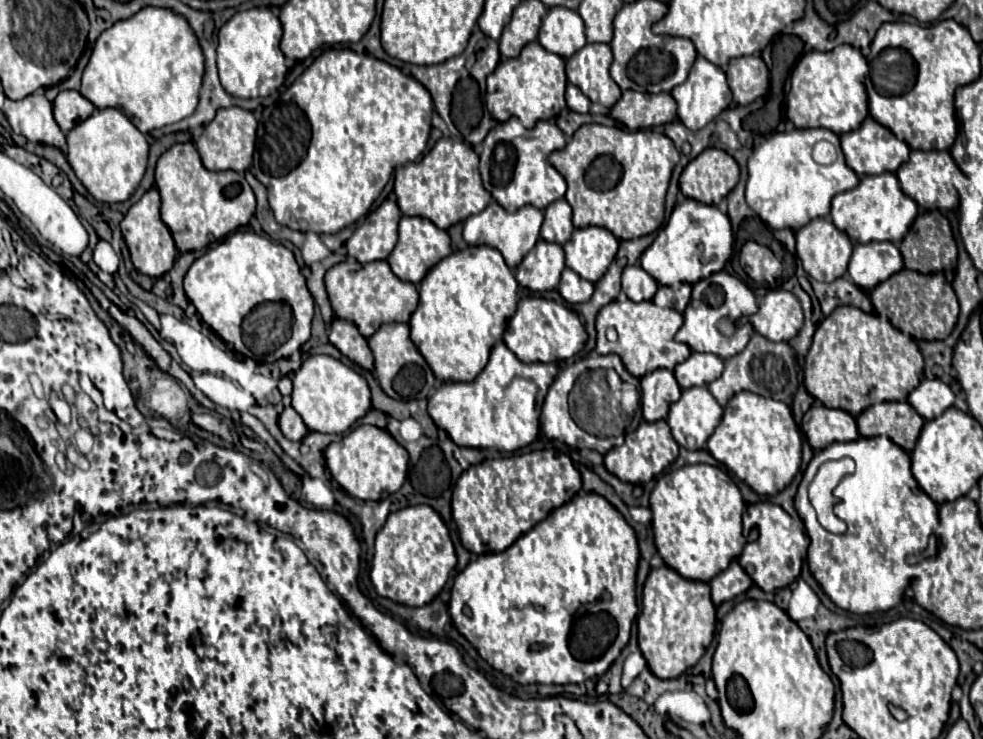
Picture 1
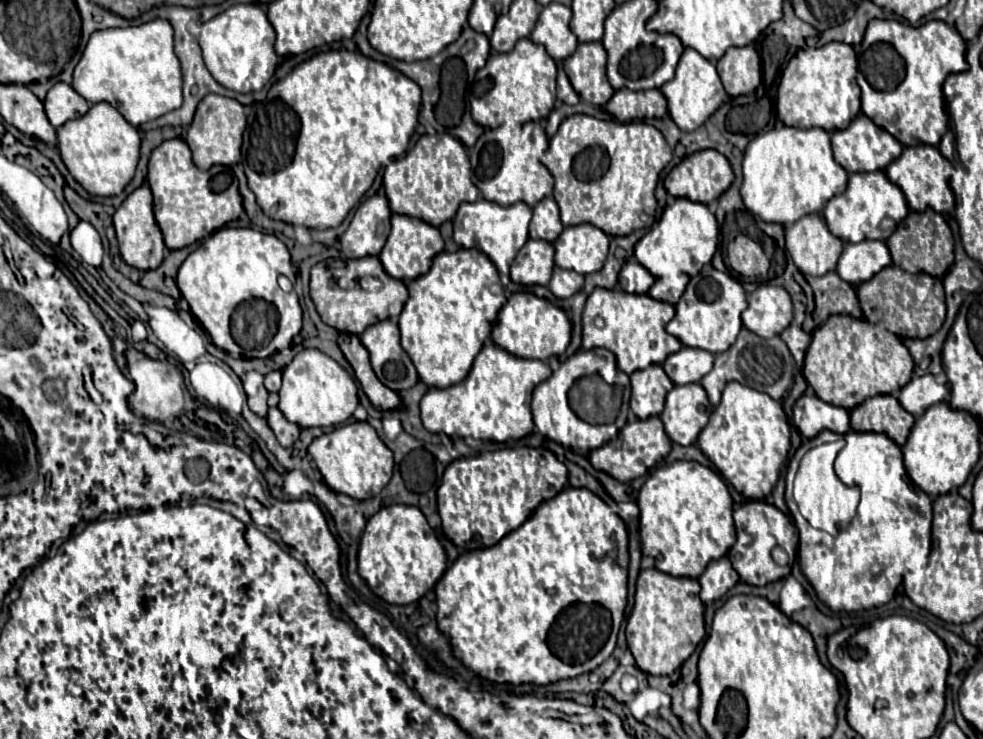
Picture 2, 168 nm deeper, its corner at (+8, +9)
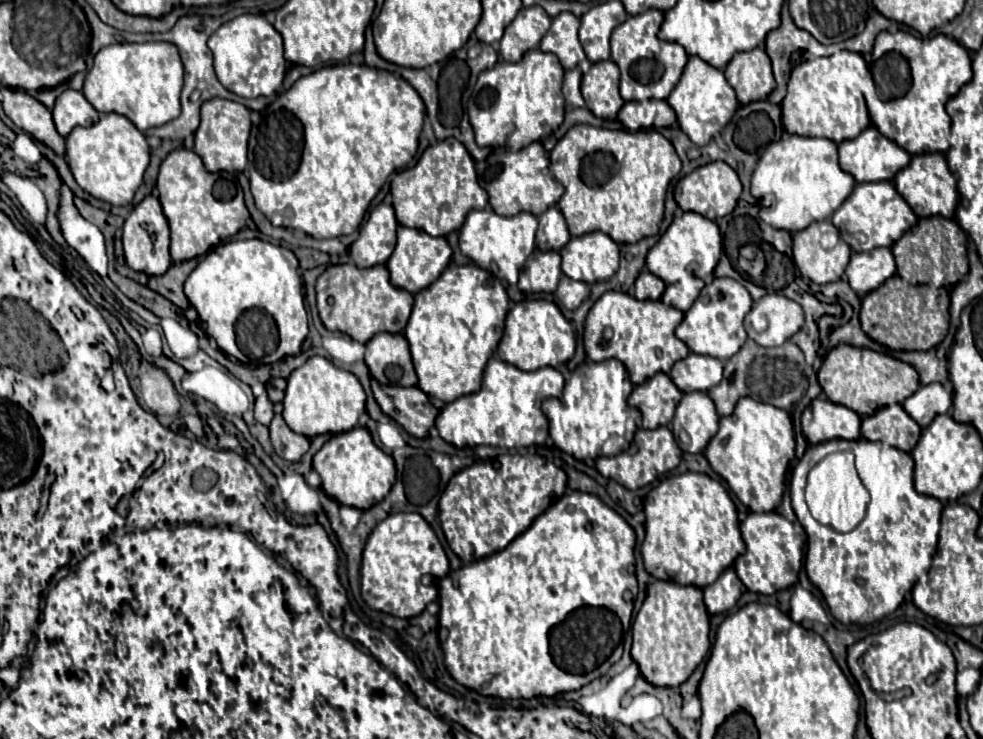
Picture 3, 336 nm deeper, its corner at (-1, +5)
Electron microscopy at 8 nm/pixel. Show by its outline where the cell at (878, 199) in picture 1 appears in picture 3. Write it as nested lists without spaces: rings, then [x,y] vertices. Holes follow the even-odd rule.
[[[862,182],[856,184],[854,192],[846,198],[846,202],[834,212],[832,224],[840,230],[842,240],[856,252],[868,252],[878,246],[892,246],[908,228],[916,224],[916,216],[912,208],[894,192],[892,182]]]

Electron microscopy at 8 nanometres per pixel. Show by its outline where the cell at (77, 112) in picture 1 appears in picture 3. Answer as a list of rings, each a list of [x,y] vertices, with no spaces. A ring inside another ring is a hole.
[[[64,90],[56,98],[56,106],[52,110],[54,124],[60,136],[68,136],[74,126],[92,126],[98,122],[98,112],[78,90]]]

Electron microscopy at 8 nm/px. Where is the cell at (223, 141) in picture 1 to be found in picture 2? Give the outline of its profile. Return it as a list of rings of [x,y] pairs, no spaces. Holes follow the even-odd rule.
[[[207,94],[195,112],[195,118],[187,130],[187,144],[193,152],[193,162],[201,170],[209,170],[215,164],[231,166],[241,158],[241,136],[245,130],[245,112],[243,106],[227,96]]]

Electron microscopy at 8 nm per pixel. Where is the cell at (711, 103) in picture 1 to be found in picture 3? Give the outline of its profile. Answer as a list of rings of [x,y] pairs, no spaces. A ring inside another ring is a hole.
[[[698,56],[688,58],[688,64],[686,64],[686,68],[682,72],[682,78],[676,84],[676,88],[672,90],[672,94],[666,98],[666,102],[674,108],[680,128],[688,134],[688,138],[696,146],[704,146],[708,140],[712,140],[714,134],[722,132],[722,128],[730,122],[732,114],[738,108],[736,92],[726,82],[724,72],[720,72],[718,68],[706,64]]]

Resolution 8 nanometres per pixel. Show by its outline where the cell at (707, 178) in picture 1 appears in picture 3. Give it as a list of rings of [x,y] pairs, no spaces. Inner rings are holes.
[[[710,162],[702,168],[696,168],[688,176],[684,176],[674,188],[674,200],[682,210],[698,212],[710,220],[730,214],[738,204],[740,194],[742,194],[742,184],[738,180],[738,174],[726,162]]]

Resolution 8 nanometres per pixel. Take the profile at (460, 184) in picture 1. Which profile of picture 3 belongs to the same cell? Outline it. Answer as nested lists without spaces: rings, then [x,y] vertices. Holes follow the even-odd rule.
[[[454,138],[436,142],[434,146],[426,148],[424,154],[420,156],[420,160],[416,162],[416,166],[398,172],[394,176],[394,180],[392,180],[392,184],[390,184],[390,194],[392,194],[392,200],[394,200],[394,210],[396,210],[398,222],[402,226],[424,230],[430,236],[446,236],[452,230],[460,230],[460,226],[464,224],[464,218],[466,218],[466,214],[470,210],[482,210],[488,204],[488,194],[478,184],[478,176],[476,176],[476,168],[474,168],[472,156]]]

